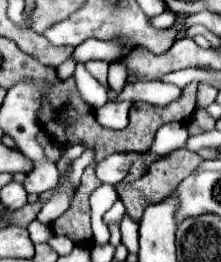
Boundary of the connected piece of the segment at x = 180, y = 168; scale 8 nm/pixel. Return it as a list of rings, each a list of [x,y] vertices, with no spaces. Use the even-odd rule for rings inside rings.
[[[180,148],[180,150],[174,150],[170,156],[158,160],[156,164],[152,164],[142,178],[138,178],[138,180],[134,180],[134,182],[120,182],[120,184],[116,184],[114,188],[116,188],[118,198],[120,198],[122,204],[126,206],[126,214],[128,214],[134,222],[138,222],[138,220],[142,218],[142,214],[144,214],[144,208],[148,206],[148,200],[146,200],[146,198],[152,200],[150,204],[162,202],[162,200],[168,198],[168,196],[176,190],[176,186],[178,186],[188,174],[192,174],[202,162],[204,162],[204,158],[202,158],[200,154]],[[160,190],[164,190],[164,192],[160,192]]]

